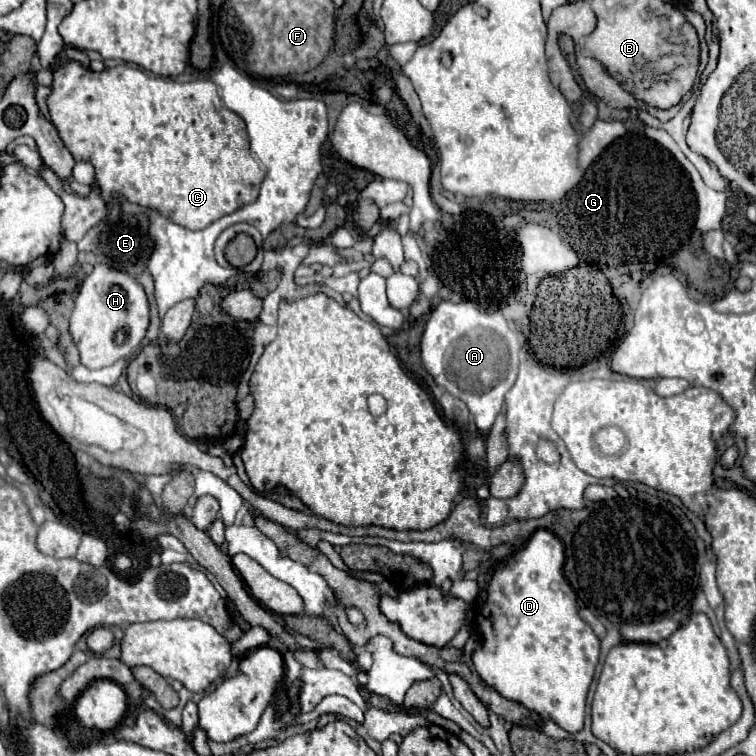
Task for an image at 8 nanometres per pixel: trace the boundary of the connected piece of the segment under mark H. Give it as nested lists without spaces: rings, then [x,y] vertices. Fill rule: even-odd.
[[[97,264],[81,282],[69,326],[69,334],[81,354],[81,364],[97,370],[125,356],[133,356],[145,338],[147,326],[149,304],[143,288],[129,274],[111,270],[107,264]]]

